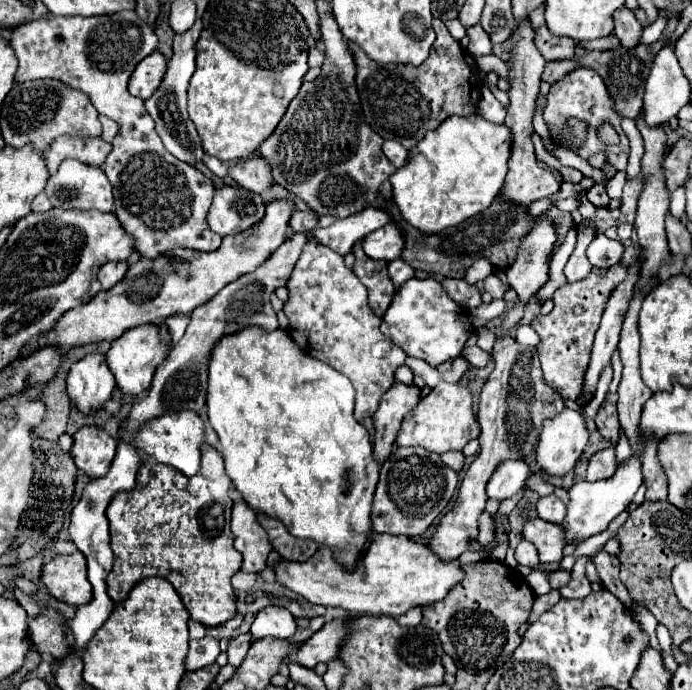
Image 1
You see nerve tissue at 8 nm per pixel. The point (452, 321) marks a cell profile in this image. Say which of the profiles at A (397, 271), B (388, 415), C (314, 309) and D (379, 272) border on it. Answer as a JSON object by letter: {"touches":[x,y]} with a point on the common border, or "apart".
{"A":{"touches":[405,282]},"B":"apart","C":{"touches":[390,339]},"D":{"touches":[390,302]}}

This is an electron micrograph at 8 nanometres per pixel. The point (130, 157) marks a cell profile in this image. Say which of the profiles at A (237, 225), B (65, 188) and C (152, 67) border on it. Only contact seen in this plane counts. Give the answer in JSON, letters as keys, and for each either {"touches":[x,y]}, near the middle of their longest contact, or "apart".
{"A":{"touches":[207,218]},"B":{"touches":[109,185]},"C":{"touches":[132,74]}}

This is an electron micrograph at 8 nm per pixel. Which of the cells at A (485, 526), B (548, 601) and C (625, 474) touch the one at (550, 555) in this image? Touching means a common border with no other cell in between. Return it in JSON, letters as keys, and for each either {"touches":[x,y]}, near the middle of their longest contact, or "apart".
{"A":"apart","B":"apart","C":{"touches":[564,533]}}

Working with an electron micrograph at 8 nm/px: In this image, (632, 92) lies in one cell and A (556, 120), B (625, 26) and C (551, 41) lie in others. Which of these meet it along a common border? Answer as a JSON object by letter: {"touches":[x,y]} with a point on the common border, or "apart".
{"A":{"touches":[605,86]},"B":{"touches":[629,47]},"C":{"touches":[563,59]}}

